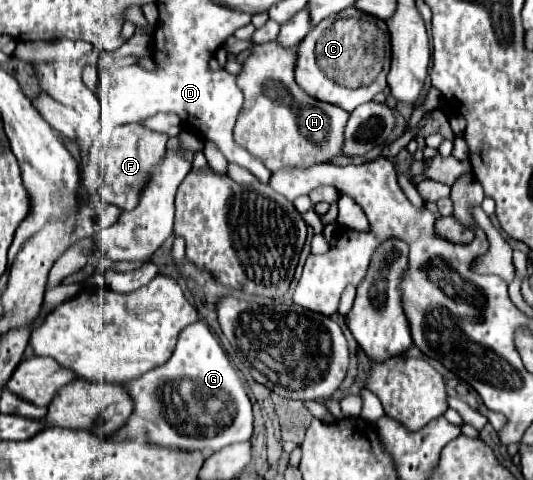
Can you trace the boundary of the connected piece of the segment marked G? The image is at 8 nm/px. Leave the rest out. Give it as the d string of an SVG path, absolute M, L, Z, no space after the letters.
M195 322L179 334L177 348L173 356L163 364L143 374L137 380L127 384L129 394L135 400L135 410L129 416L127 424L115 432L117 440L145 440L151 444L161 444L179 450L199 450L199 452L217 452L227 444L245 442L253 436L253 408L247 396L245 384L237 370L233 368L229 356L217 342L217 336L209 330L205 322Z

